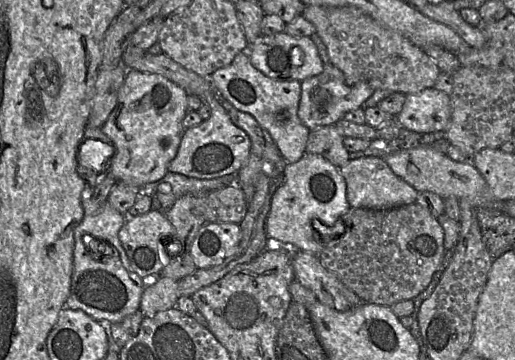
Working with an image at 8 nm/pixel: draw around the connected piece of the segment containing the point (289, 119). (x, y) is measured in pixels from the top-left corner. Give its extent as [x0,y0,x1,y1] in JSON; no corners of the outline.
[210,51,311,163]

